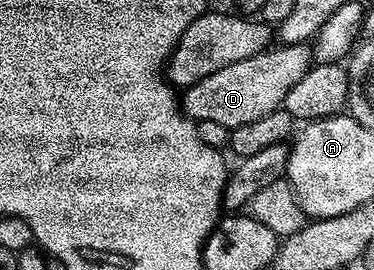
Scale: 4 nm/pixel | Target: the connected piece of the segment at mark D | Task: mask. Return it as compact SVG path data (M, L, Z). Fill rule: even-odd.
M305 44L273 45L267 51L246 57L246 61L234 61L234 65L226 65L226 69L218 69L218 73L210 73L210 77L202 77L202 81L183 88L182 110L196 123L214 121L229 129L250 125L250 121L258 121L258 117L266 117L266 113L281 110L286 93L313 63L311 50Z

